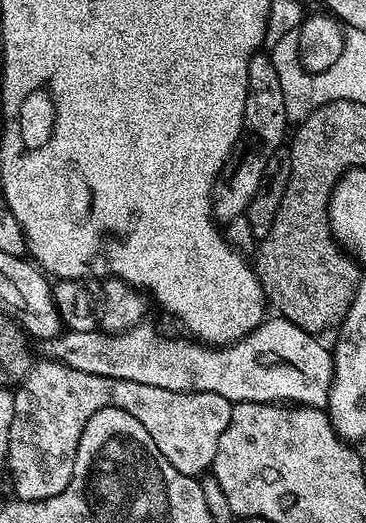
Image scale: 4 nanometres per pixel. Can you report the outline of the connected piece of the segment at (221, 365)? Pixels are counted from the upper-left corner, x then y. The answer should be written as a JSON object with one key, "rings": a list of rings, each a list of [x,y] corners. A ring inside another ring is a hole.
{"rings":[[[269,316],[256,326],[246,338],[240,338],[229,346],[206,346],[188,336],[168,338],[153,326],[138,324],[122,334],[107,334],[98,328],[91,332],[75,332],[62,329],[53,338],[40,339],[40,357],[50,362],[62,362],[79,372],[95,376],[107,376],[115,380],[131,380],[135,384],[151,384],[151,388],[163,388],[167,392],[211,392],[223,396],[228,402],[276,402],[294,406],[329,405],[329,389],[333,383],[333,355],[320,337],[307,333],[283,317]]]}

